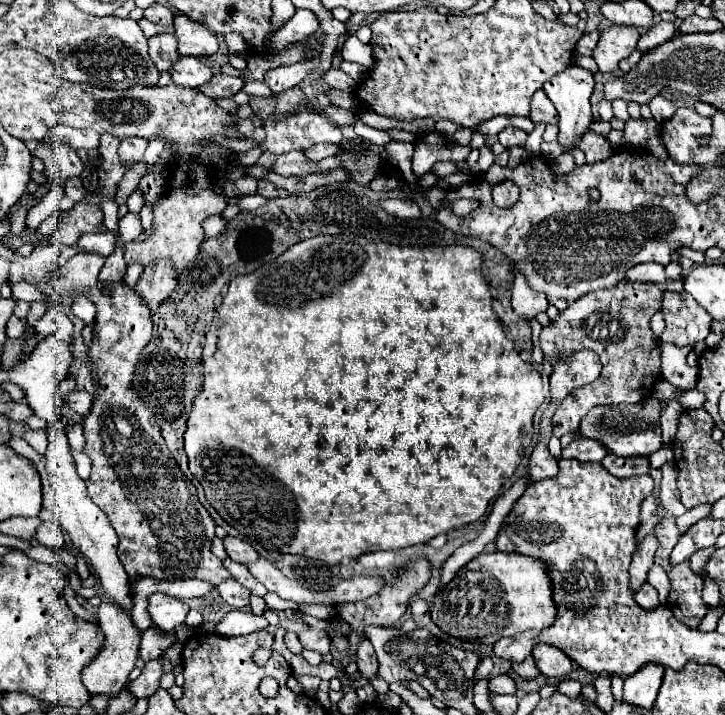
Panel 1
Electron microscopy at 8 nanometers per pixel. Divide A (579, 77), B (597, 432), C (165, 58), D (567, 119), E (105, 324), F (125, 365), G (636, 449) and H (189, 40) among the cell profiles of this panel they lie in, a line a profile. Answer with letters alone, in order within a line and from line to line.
A D
B G
C
E F
H

